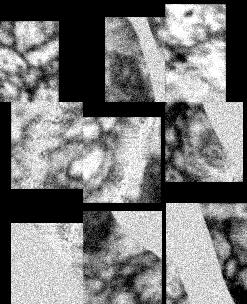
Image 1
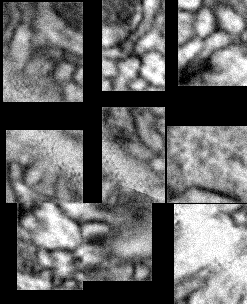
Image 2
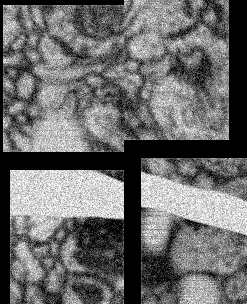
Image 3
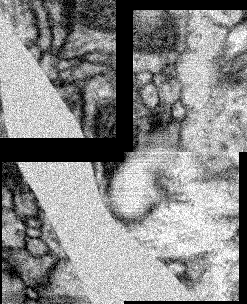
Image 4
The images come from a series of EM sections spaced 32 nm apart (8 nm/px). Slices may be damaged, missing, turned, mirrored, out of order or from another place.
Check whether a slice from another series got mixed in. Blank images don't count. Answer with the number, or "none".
none

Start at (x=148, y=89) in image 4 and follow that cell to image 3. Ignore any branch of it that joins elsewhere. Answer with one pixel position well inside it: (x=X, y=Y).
(x=116, y=72)

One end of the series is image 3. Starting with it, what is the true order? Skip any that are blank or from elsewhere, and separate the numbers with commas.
3, 1, 2, 4

